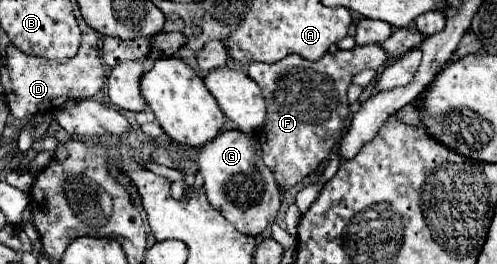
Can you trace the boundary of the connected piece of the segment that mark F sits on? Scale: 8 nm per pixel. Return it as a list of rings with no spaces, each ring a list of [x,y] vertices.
[[[355,45],[335,55],[325,53],[319,61],[303,61],[299,55],[291,55],[275,65],[251,63],[247,67],[247,75],[261,87],[267,101],[267,121],[261,127],[261,137],[265,137],[265,141],[261,141],[263,163],[271,169],[281,189],[301,183],[329,159],[349,115],[347,87],[353,75],[363,69],[379,69],[387,65],[387,61],[389,55],[381,45]]]

